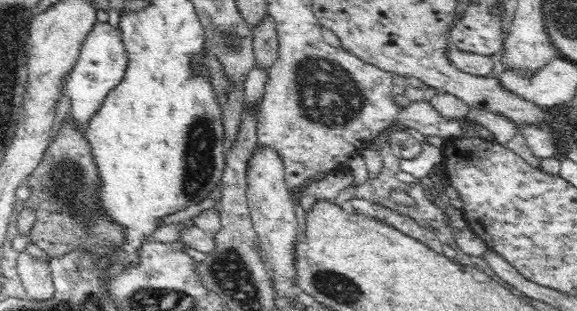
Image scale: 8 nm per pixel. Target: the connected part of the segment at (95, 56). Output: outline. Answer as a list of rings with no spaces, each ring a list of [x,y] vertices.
[[[107,22],[98,23],[86,37],[75,69],[67,76],[64,91],[70,99],[70,118],[80,129],[84,128],[99,107],[102,107],[106,95],[123,81],[129,63],[127,51],[121,40],[121,31],[114,29]]]

